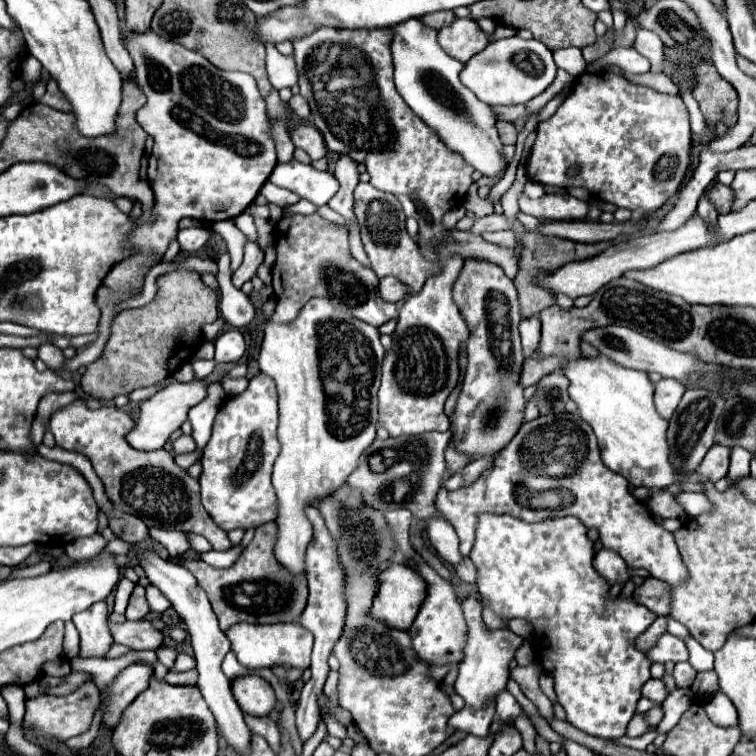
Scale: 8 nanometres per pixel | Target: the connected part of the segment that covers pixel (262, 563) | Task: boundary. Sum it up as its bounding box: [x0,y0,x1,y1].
[184,522,308,630]

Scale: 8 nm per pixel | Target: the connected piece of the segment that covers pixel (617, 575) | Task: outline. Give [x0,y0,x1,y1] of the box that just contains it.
[594,548,630,584]

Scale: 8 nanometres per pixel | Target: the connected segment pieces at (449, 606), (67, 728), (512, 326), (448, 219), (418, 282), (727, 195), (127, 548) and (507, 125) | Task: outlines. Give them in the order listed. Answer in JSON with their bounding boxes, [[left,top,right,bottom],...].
[[410,562,466,666],[24,682,100,742],[450,262,526,460],[442,208,466,230],[354,182,440,292],[706,184,732,214],[106,538,134,556],[496,122,518,144]]

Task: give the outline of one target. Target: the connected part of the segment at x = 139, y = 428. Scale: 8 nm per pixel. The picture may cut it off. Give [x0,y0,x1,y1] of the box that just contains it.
[128,380,208,450]

